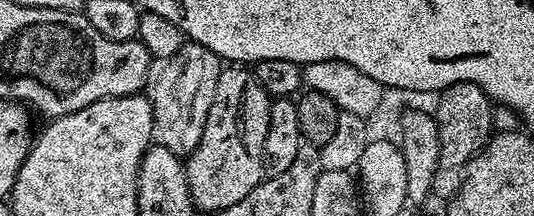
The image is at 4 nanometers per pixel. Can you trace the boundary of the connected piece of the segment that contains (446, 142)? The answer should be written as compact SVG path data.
M469 82L447 86L437 95L436 110L432 115L438 124L438 166L431 180L431 195L450 200L456 194L463 178L462 169L491 137L493 131L491 99L477 85Z

